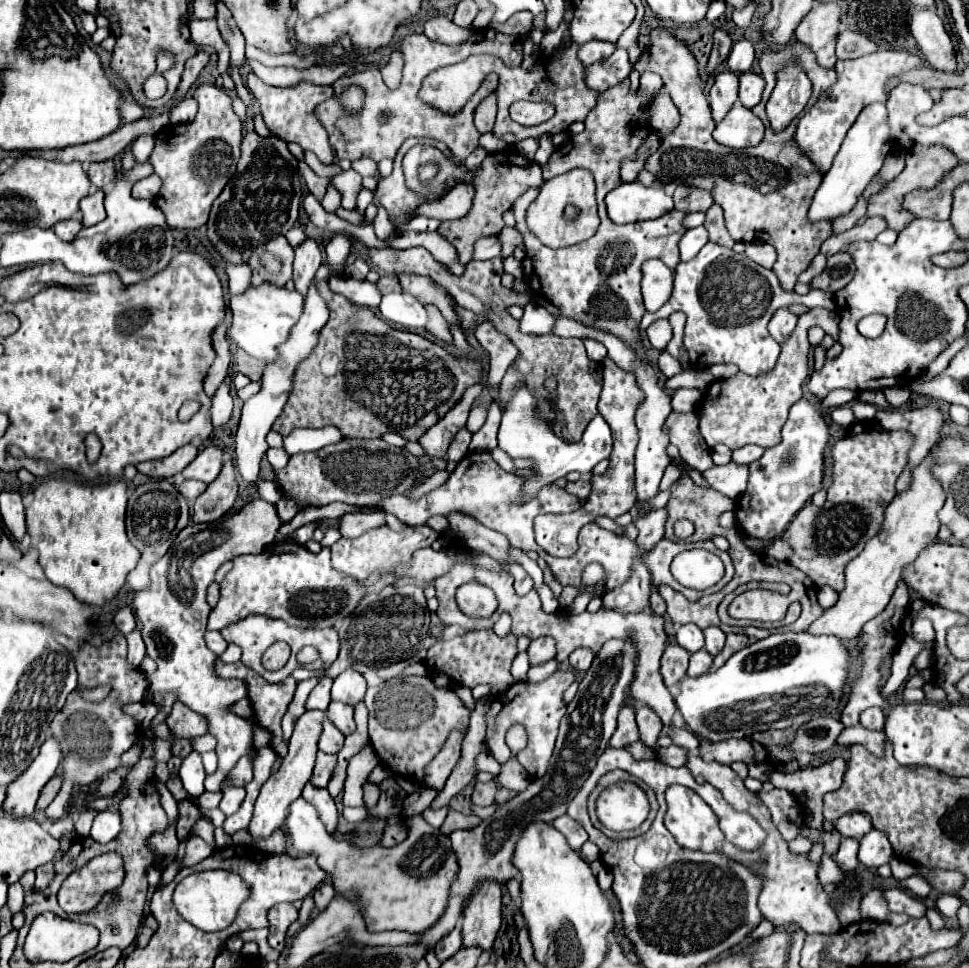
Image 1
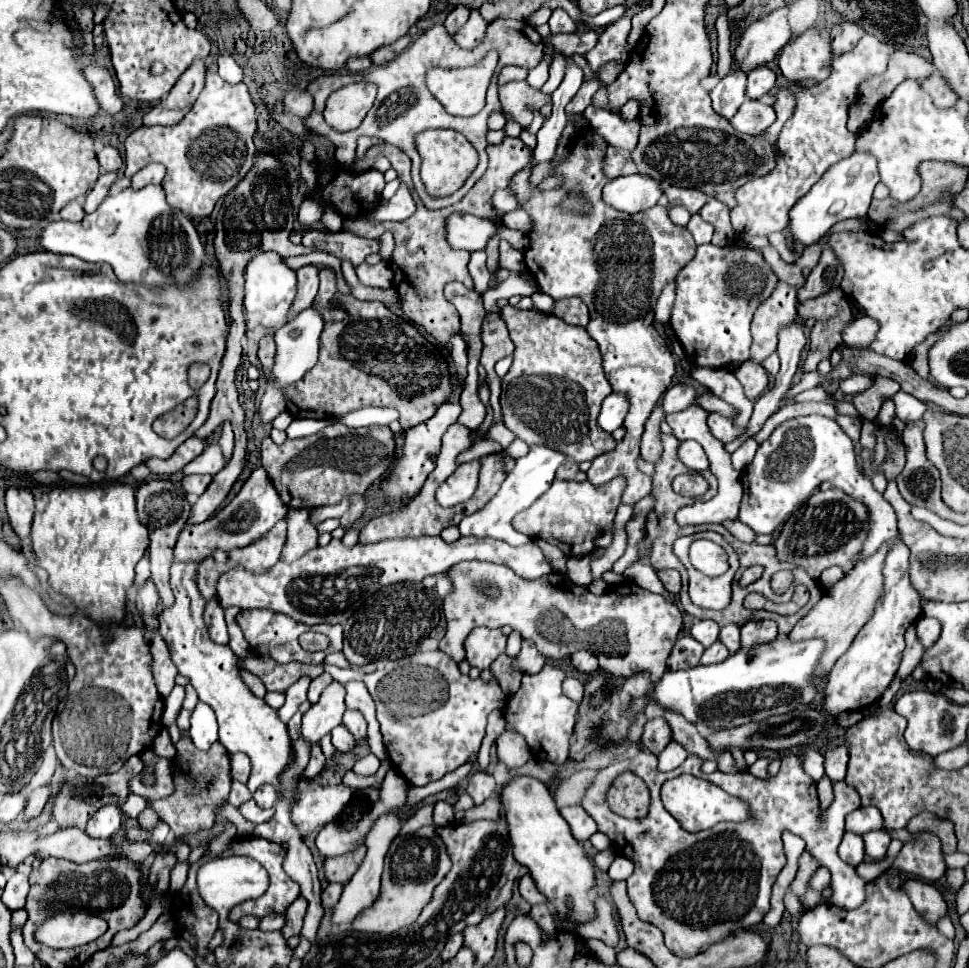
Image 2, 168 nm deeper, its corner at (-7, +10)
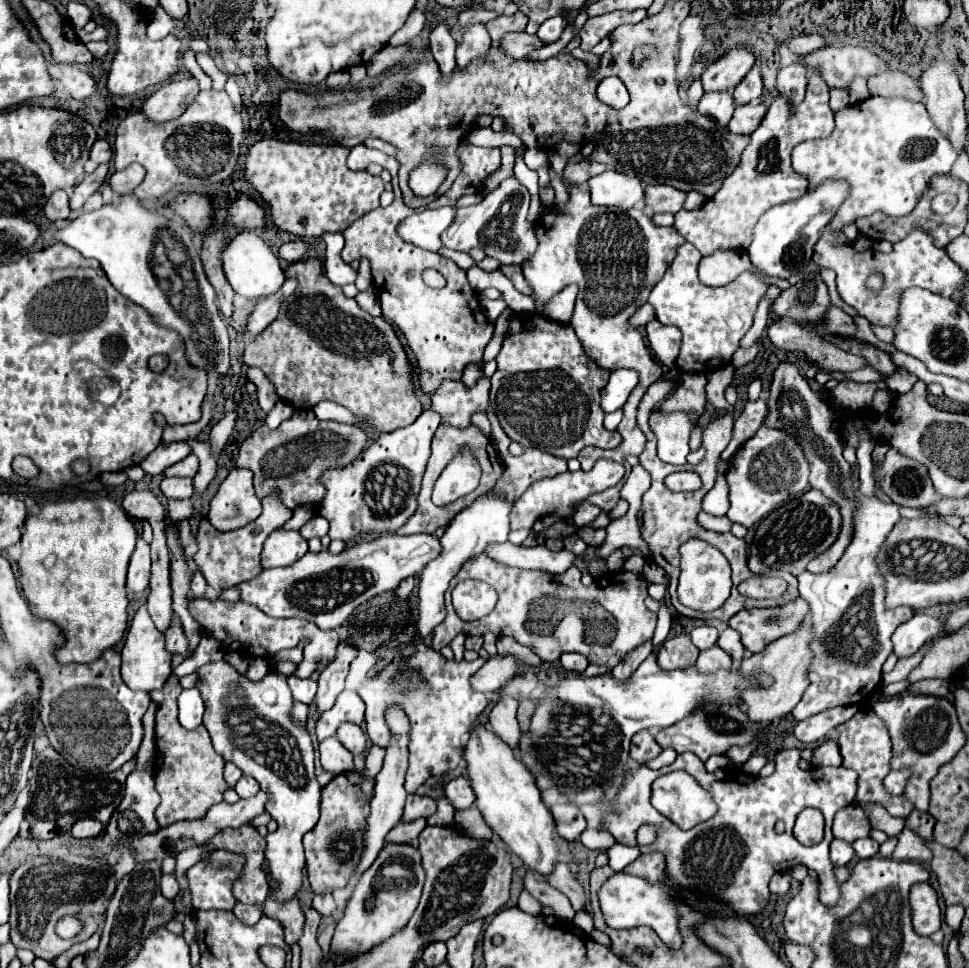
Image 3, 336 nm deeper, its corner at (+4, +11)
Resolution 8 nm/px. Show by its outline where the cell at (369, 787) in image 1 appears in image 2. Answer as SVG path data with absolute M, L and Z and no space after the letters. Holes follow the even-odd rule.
M382 761L380 769L378 769L374 775L362 776L356 774L353 770L349 770L344 775L343 783L346 786L357 789L372 787L372 785L376 785L376 783L380 785L390 769L392 769L392 763L390 763L390 761Z

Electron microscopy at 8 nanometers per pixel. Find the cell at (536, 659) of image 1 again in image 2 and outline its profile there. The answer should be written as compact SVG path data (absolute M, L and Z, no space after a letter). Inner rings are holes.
M524 639L522 649L520 649L514 665L518 669L522 669L524 673L532 675L532 673L538 673L544 667L544 663L546 663L546 659L544 659L544 655L540 655L540 651L536 651L536 645L532 641Z

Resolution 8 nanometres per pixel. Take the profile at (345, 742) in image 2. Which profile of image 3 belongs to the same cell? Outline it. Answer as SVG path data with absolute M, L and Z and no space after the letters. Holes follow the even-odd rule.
M335 736L323 740L319 744L319 752L321 752L321 764L323 764L325 772L343 774L343 772L355 770L353 754L349 750L345 750L345 746Z

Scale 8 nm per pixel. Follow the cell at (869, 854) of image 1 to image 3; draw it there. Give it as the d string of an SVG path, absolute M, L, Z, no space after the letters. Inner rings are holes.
M861 838L861 840L853 842L853 848L859 858L871 858L871 856L879 854L879 844L871 838Z

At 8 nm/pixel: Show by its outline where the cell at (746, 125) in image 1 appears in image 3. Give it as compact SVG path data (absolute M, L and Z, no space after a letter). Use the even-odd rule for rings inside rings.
M761 102L737 106L735 114L729 122L729 130L733 134L751 134L753 130L757 130L757 126L761 124L761 118L765 114L767 114L767 106Z

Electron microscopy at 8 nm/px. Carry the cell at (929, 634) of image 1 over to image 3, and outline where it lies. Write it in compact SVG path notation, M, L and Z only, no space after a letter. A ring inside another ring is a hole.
M917 612L909 622L901 624L893 632L893 652L897 658L907 658L909 654L915 654L915 650L921 650L921 646L939 634L941 622L933 618L931 614Z

